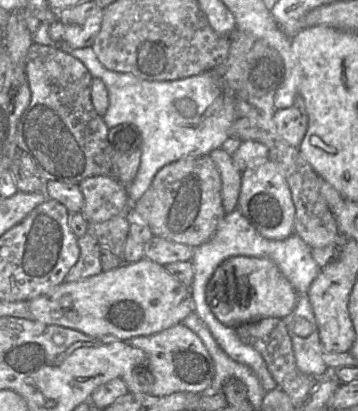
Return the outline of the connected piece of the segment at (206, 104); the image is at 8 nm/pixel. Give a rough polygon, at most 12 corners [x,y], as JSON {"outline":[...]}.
{"outline":[[32,40],[105,83],[108,128],[141,133],[131,206],[163,166],[209,154],[236,109],[214,70],[145,80],[107,69],[92,47]]}

